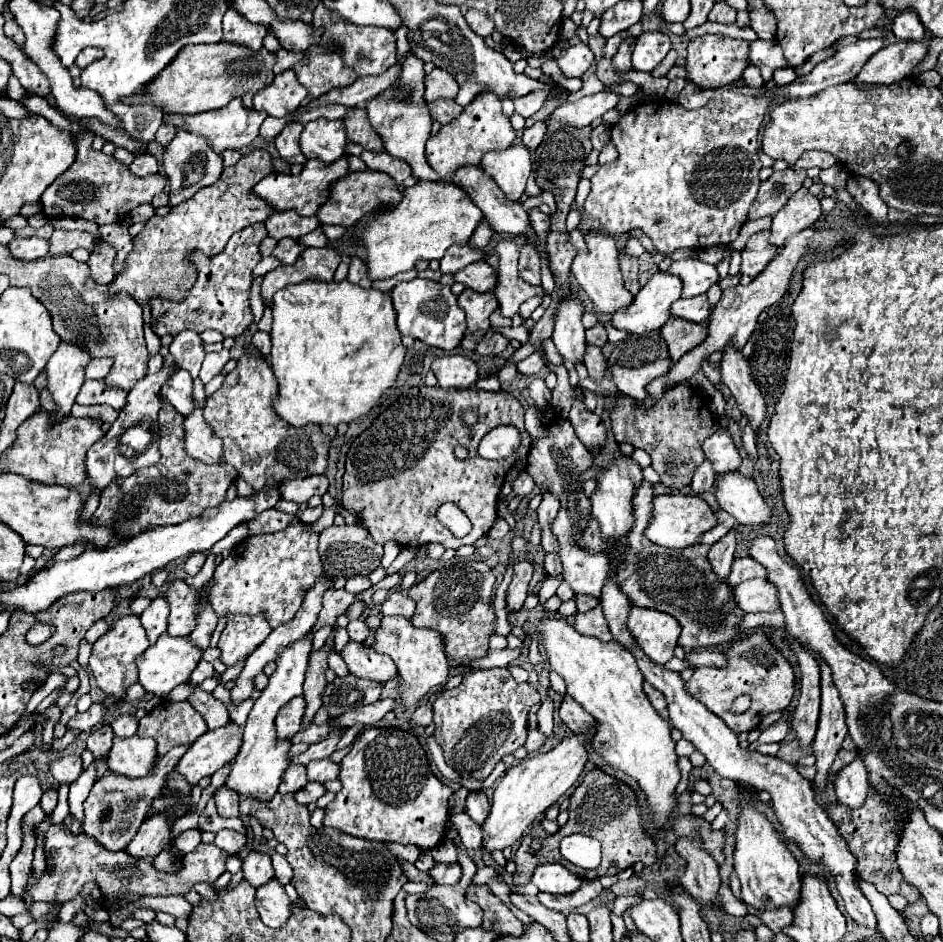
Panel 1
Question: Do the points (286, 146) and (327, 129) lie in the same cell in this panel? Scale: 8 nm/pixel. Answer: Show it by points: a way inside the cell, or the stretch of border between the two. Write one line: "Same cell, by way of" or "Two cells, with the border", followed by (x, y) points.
Two cells, with the border (304, 125), (304, 130), (302, 131), (300, 137), (300, 145), (303, 154), (308, 159)

